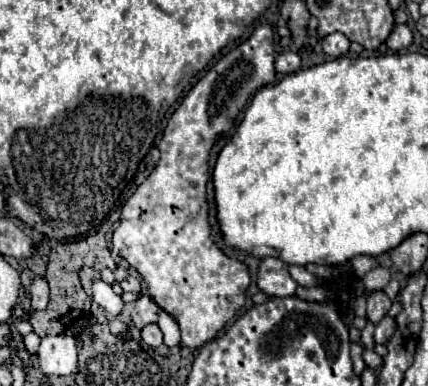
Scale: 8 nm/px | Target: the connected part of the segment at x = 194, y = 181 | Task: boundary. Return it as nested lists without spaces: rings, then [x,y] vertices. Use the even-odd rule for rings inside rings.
[[[261,24],[253,34],[239,44],[235,50],[225,54],[183,98],[179,108],[173,112],[163,138],[159,142],[161,160],[147,180],[135,190],[121,210],[121,220],[111,238],[111,248],[129,262],[129,266],[145,282],[149,296],[175,318],[181,330],[181,348],[199,348],[211,342],[217,332],[239,312],[245,304],[245,294],[251,284],[249,268],[245,262],[227,256],[211,238],[209,224],[209,202],[207,202],[207,180],[209,180],[209,152],[219,134],[233,128],[235,118],[247,104],[249,96],[275,80],[273,66],[273,30],[269,24]]]

